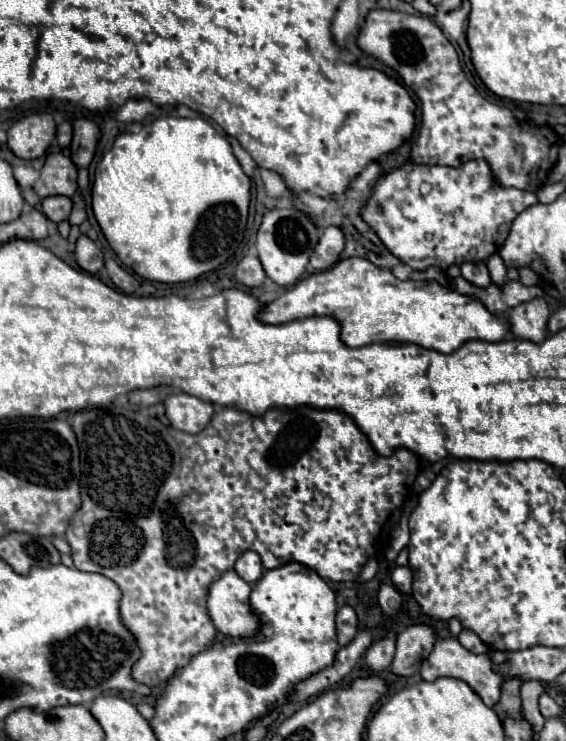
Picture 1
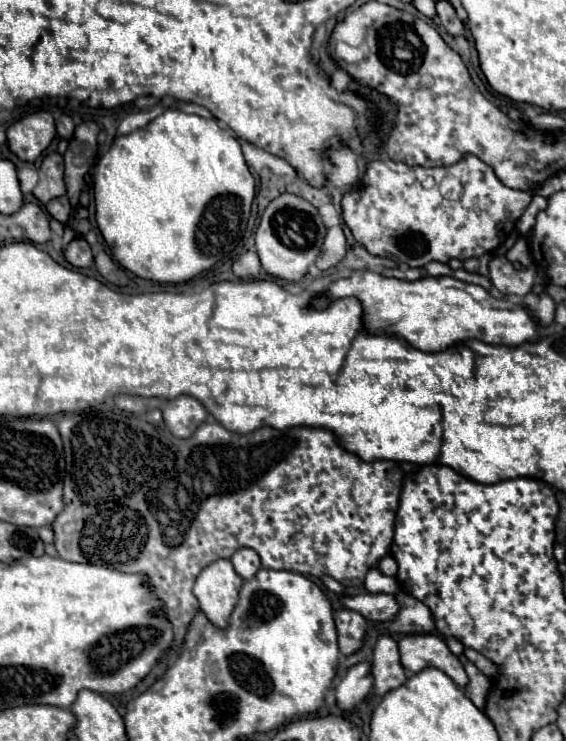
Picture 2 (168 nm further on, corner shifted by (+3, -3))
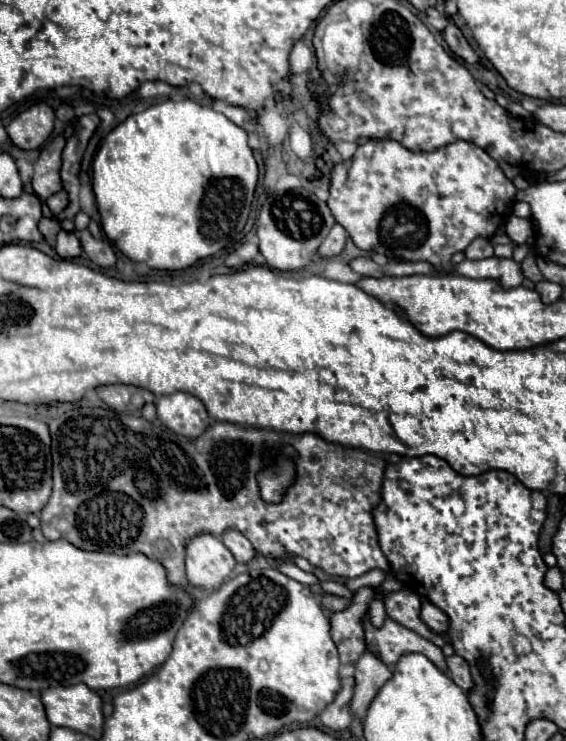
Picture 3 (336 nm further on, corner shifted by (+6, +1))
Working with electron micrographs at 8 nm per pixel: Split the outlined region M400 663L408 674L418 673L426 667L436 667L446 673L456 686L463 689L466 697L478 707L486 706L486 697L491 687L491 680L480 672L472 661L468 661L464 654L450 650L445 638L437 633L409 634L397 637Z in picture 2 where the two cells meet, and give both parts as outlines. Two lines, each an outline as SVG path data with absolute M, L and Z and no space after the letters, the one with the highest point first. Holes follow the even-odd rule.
M437 633L409 634L397 637L400 663L408 674L418 673L426 667L436 667L446 673L456 686L463 689L468 685L468 674L462 663L458 660L458 653L450 650L445 638Z
M461 652L458 653L458 660L462 663L466 674L468 674L468 685L464 688L464 693L478 709L486 706L486 697L491 687L491 680L480 672L472 661L468 661L466 656Z

